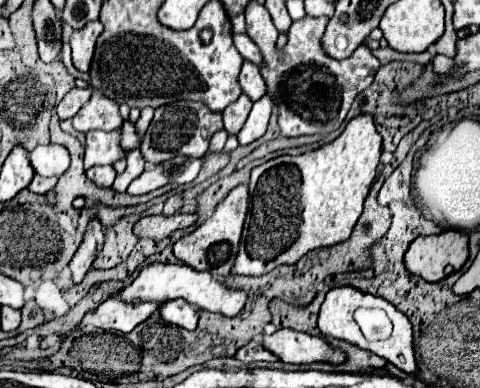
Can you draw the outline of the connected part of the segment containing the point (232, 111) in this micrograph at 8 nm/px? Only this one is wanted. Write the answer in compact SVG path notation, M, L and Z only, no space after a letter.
M243 93L233 105L229 105L223 111L223 121L225 121L227 133L239 133L239 129L243 127L249 111L251 111L251 99Z

